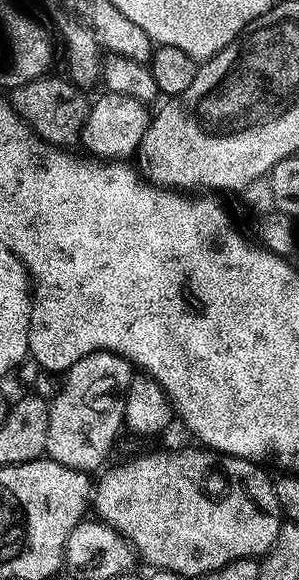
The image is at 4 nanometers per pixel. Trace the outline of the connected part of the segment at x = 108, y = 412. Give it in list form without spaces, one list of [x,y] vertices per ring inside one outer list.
[[[90,352],[67,369],[59,393],[50,401],[46,455],[78,472],[98,473],[124,427],[125,394],[132,375],[131,361],[117,352]]]

